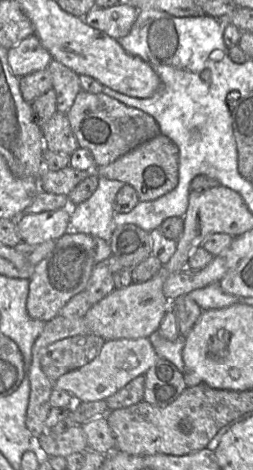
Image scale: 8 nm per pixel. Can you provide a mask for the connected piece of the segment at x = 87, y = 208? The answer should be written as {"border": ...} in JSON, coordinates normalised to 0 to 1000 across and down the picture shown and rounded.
{"border":[[[391,377],[387,398],[344,426],[300,436],[277,436],[277,489],[292,494],[340,496],[368,504],[391,504],[411,513],[435,513],[458,481],[447,470],[451,426],[462,409],[494,389],[466,383]]]}

